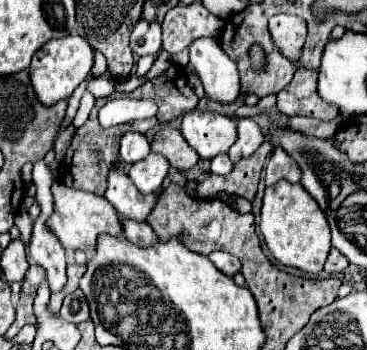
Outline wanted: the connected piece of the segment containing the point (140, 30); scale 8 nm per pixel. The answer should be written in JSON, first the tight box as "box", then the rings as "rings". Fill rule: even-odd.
{"box":[130,19,162,55],"rings":[[[140,19],[130,33],[130,49],[134,55],[152,55],[162,47],[162,31],[160,23]]]}

